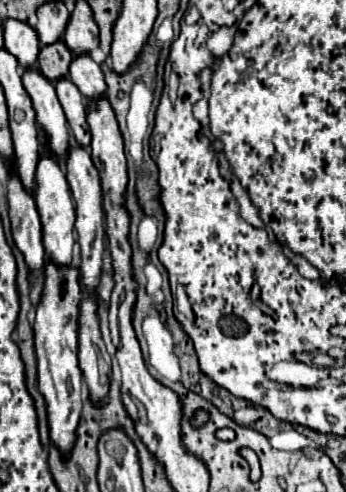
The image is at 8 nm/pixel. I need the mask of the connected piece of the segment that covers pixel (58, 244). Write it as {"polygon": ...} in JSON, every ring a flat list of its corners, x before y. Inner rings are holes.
{"polygon":[[44,149,42,157,38,161,36,169,36,205,42,221,42,241,48,259,58,265,58,267,68,267,72,265,74,259,74,221,76,221,76,211,72,205,72,195,66,183,66,177,58,165,58,161]]}

